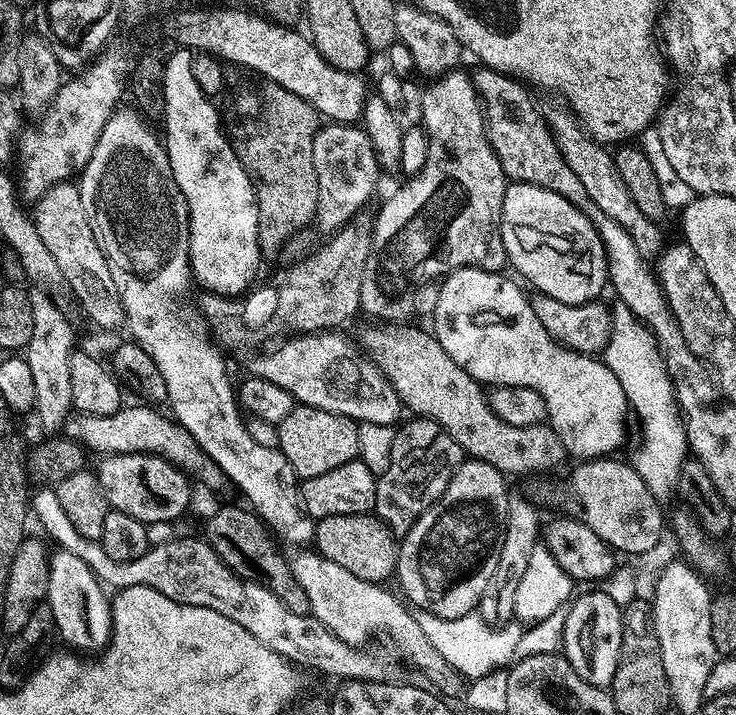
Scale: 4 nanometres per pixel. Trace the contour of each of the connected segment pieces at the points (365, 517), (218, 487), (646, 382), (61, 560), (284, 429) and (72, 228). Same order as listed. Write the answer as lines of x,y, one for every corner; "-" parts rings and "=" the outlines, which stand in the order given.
334,514
314,524
314,545
319,555
330,562
338,562
354,578
368,580
379,585
395,573
398,559
398,540
392,529
376,514
=
148,404
139,405
123,405
110,415
92,415
73,411
62,425
63,435
87,451
98,452
100,456
122,453
146,453
151,456
160,456
175,464
183,474
195,483
200,482
214,492
224,494
233,492
234,486
229,477
198,446
198,442
194,441
194,436
188,430
177,423
173,417
166,414
164,416
158,412
157,407
=
623,315
615,317
612,333
608,335
602,349
602,359
614,378
622,382
622,390
631,411
635,419
636,416
640,419
640,432
644,435
644,441
634,459
636,472
642,482
646,482
650,494
654,494
656,500
667,502
677,491
680,471
690,456
685,418
654,334
635,316
=
56,550
49,555
48,558
48,594
46,597
46,602
48,605
54,609
56,609
56,631
57,633
62,634
63,639
64,636
68,640
72,640
71,647
76,650
84,650
80,648
96,648
95,650
100,650
105,647
106,641
111,637
112,634
112,605
109,603
109,601
106,599
104,600
104,592
105,589
101,587
101,585
98,583
98,579
95,574
92,573
91,569
88,568
86,562
82,562
79,560
77,555
65,552
63,550
=
293,407
278,425
280,431
280,452
288,460
288,465
301,481
326,474
346,462
357,459
359,450
359,430
357,421
349,416
334,414
321,408
=
72,182
53,184
50,190
46,190
46,194
42,194
42,198
35,201
34,204
34,208
36,208
34,219
38,230
38,238
42,238
46,250
50,250
50,258
54,258
54,261
58,264
59,275
64,276
65,282
72,287
72,292
76,295
81,310
93,320
92,324
97,329
116,330
125,323
122,298
118,294
118,286
114,286
114,274
110,274
108,260
102,254
102,250
94,238
90,212
86,207
86,200
82,192
81,196

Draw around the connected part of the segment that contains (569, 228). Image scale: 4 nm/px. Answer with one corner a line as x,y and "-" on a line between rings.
512,182
504,189
504,201
502,202
502,214
500,222
501,236
505,240
505,250
508,255
507,263
513,264
530,283
536,287
535,291
543,296
558,298
558,302
563,304
590,304
597,299
596,296
609,283
607,254
604,249
604,244
600,240
597,232
597,225
590,219
589,213
581,212
579,208
574,207
566,198
562,198
562,194
554,194
554,190
546,190
542,186
534,186
533,184
521,184

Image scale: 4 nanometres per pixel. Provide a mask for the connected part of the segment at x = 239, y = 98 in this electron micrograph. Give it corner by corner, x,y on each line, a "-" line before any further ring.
248,78
252,80
240,80
232,88
232,97
228,100
228,112
232,115
232,121
227,121
226,136
232,145
232,151
236,153
236,157
240,160
241,168
245,168
248,172
248,178
251,187
256,193
256,211
258,213
258,248
261,253
264,252
268,256
276,256
284,248
284,243
291,238
295,232
300,231
311,225
316,218
316,207
322,201
321,177
318,175
317,158
314,154
315,138
317,131
321,127
322,120
318,115
316,108
310,102
302,98
290,94
290,90
286,90
282,86
278,86
273,80
265,80
263,78

